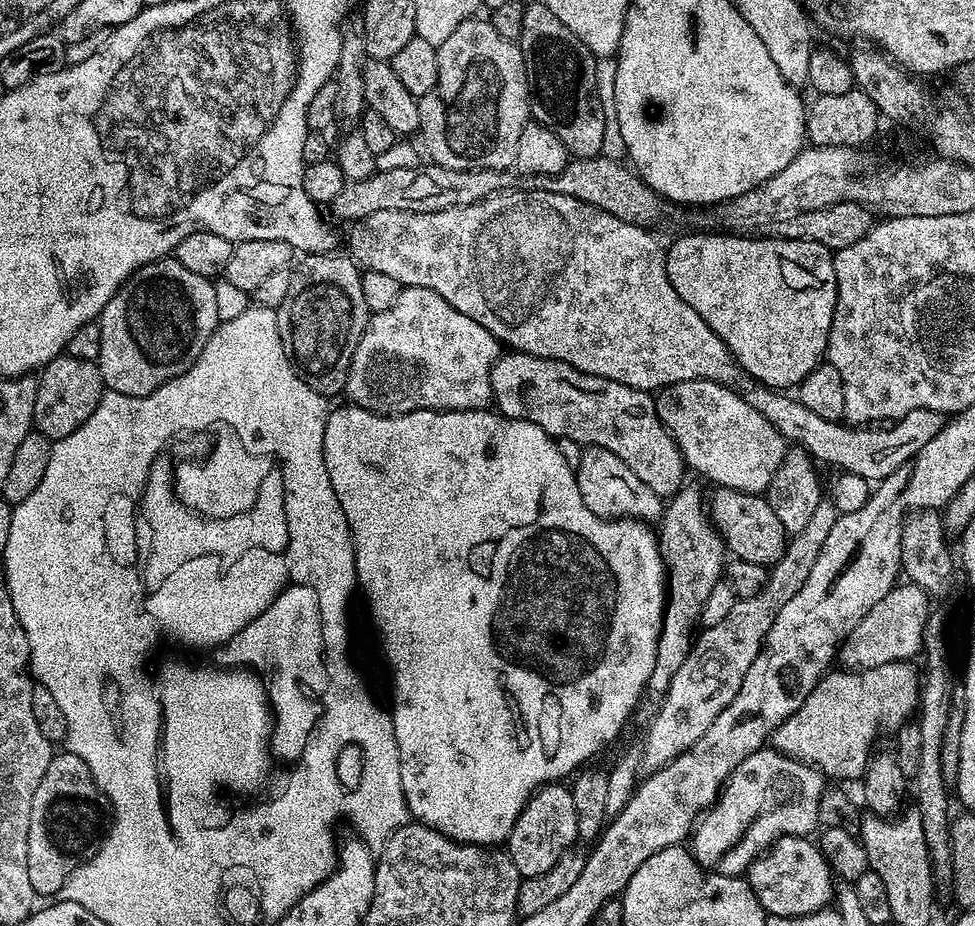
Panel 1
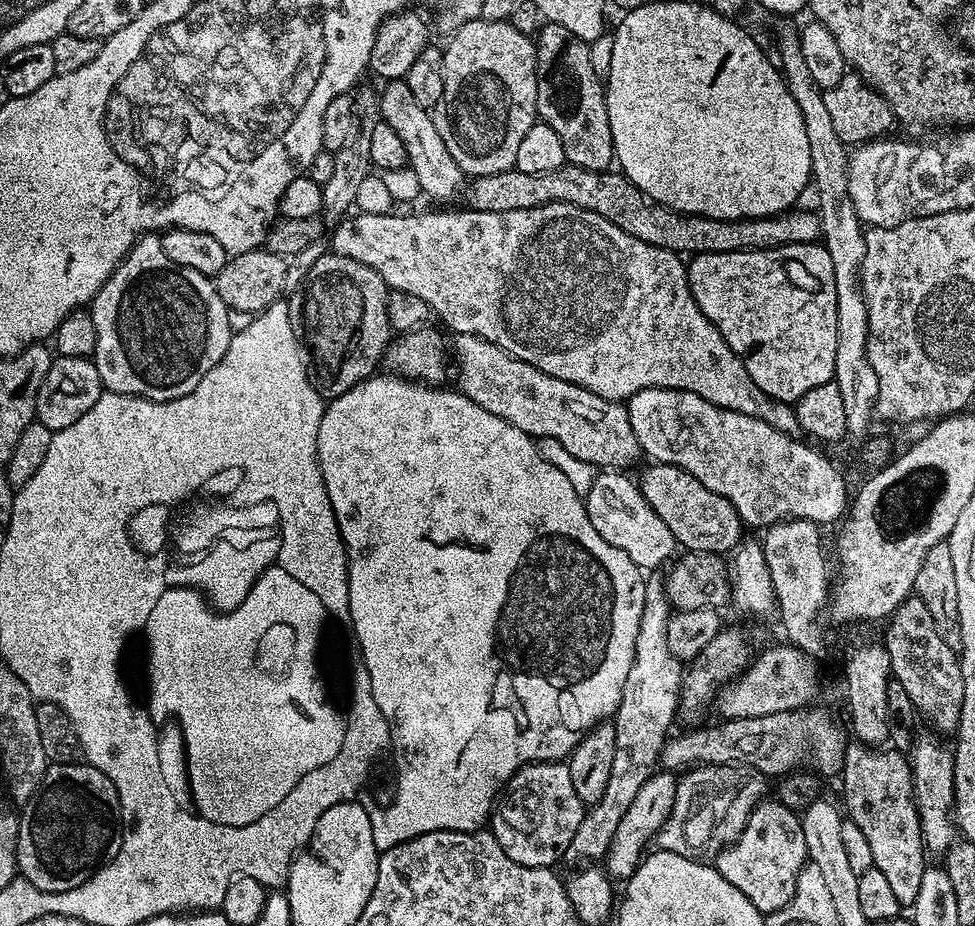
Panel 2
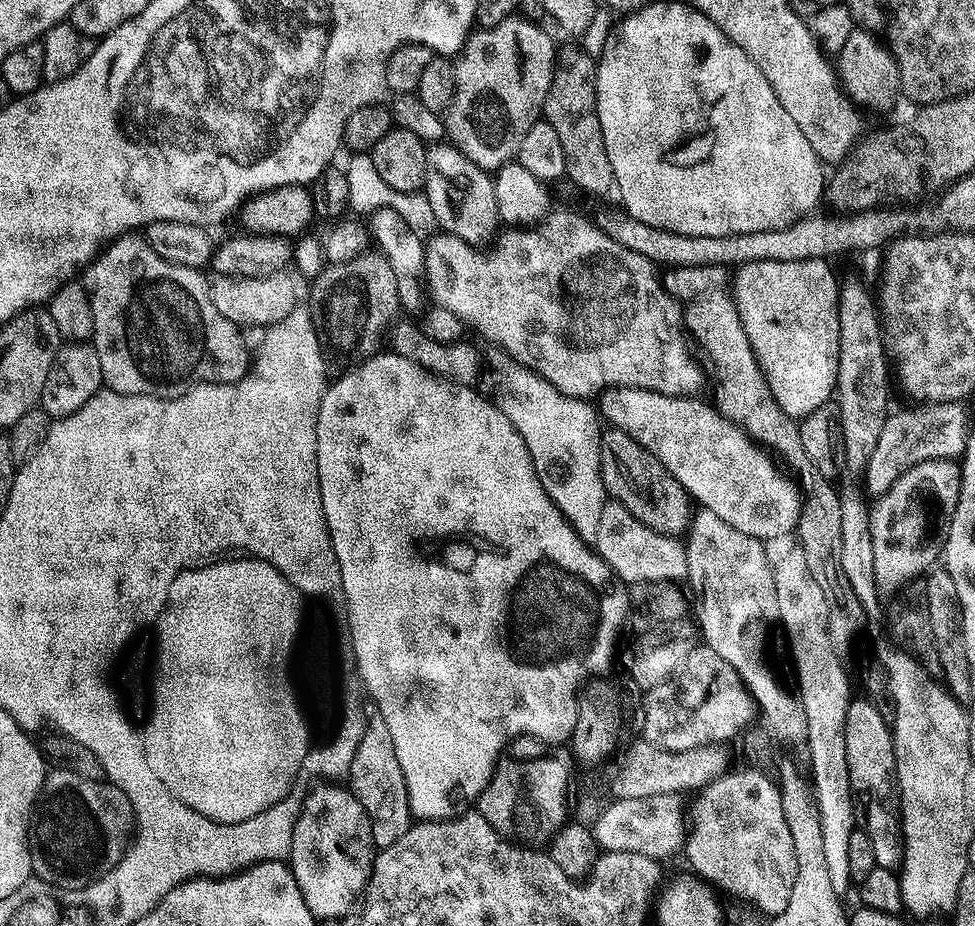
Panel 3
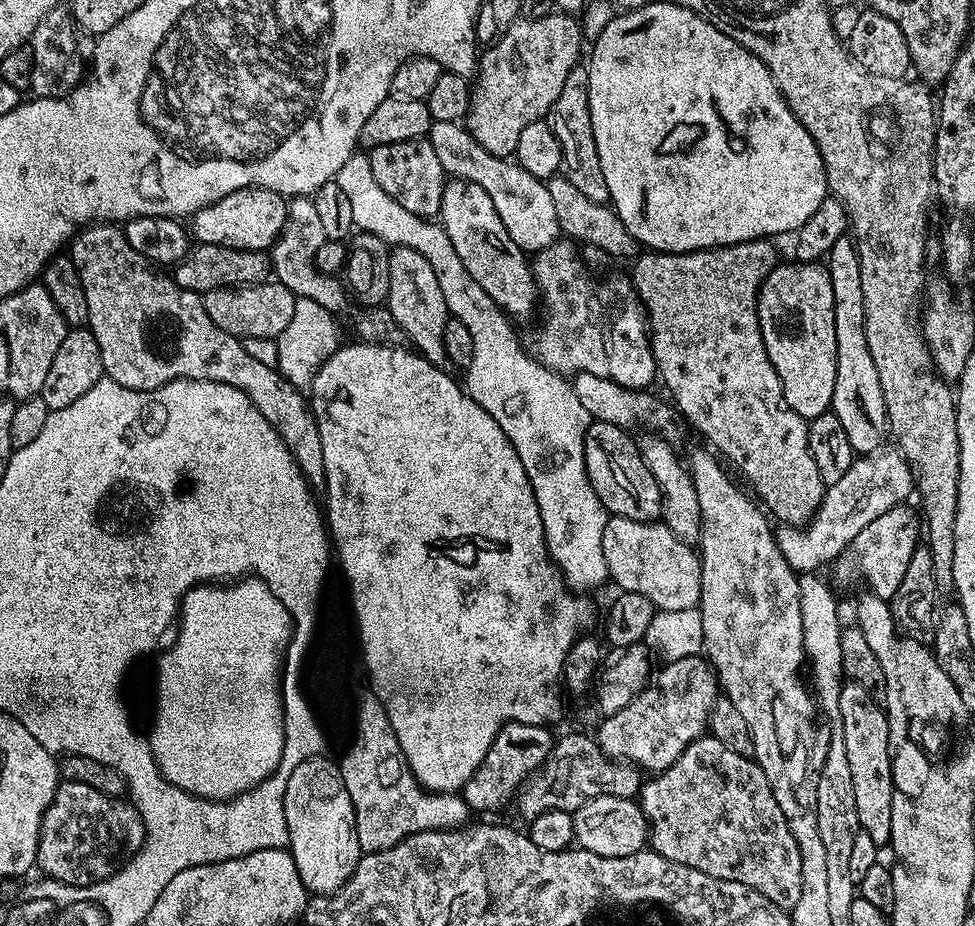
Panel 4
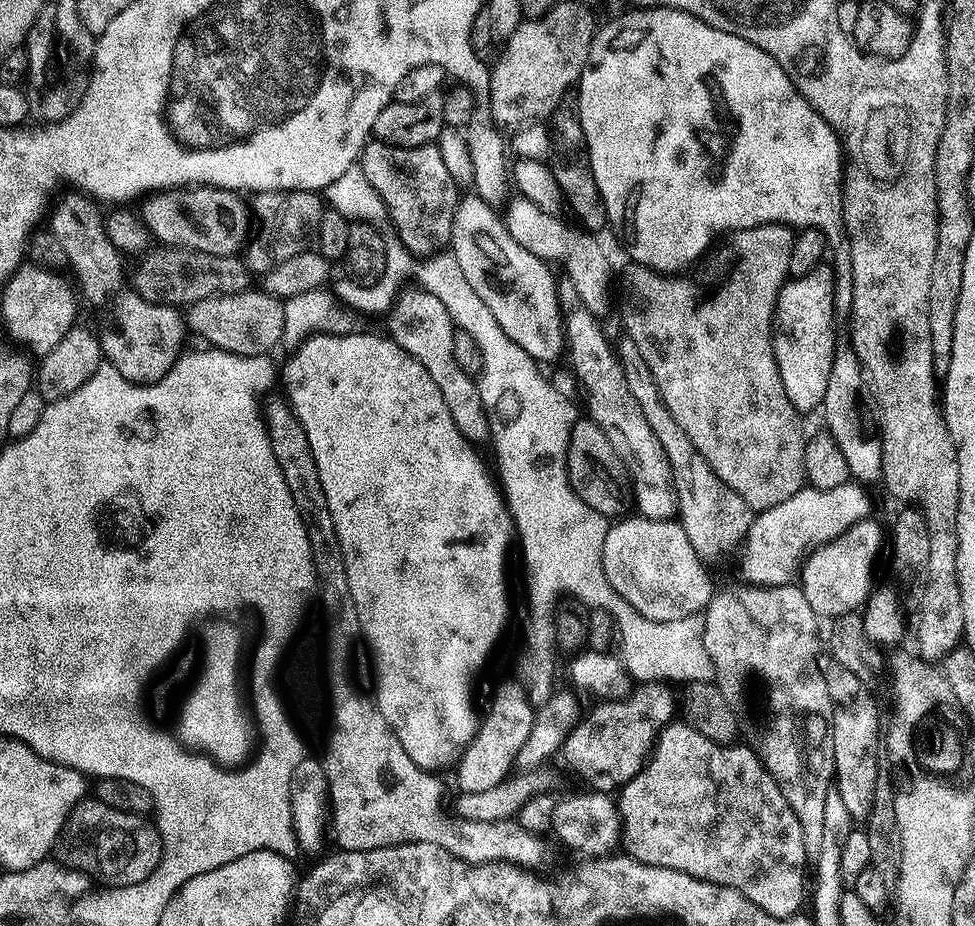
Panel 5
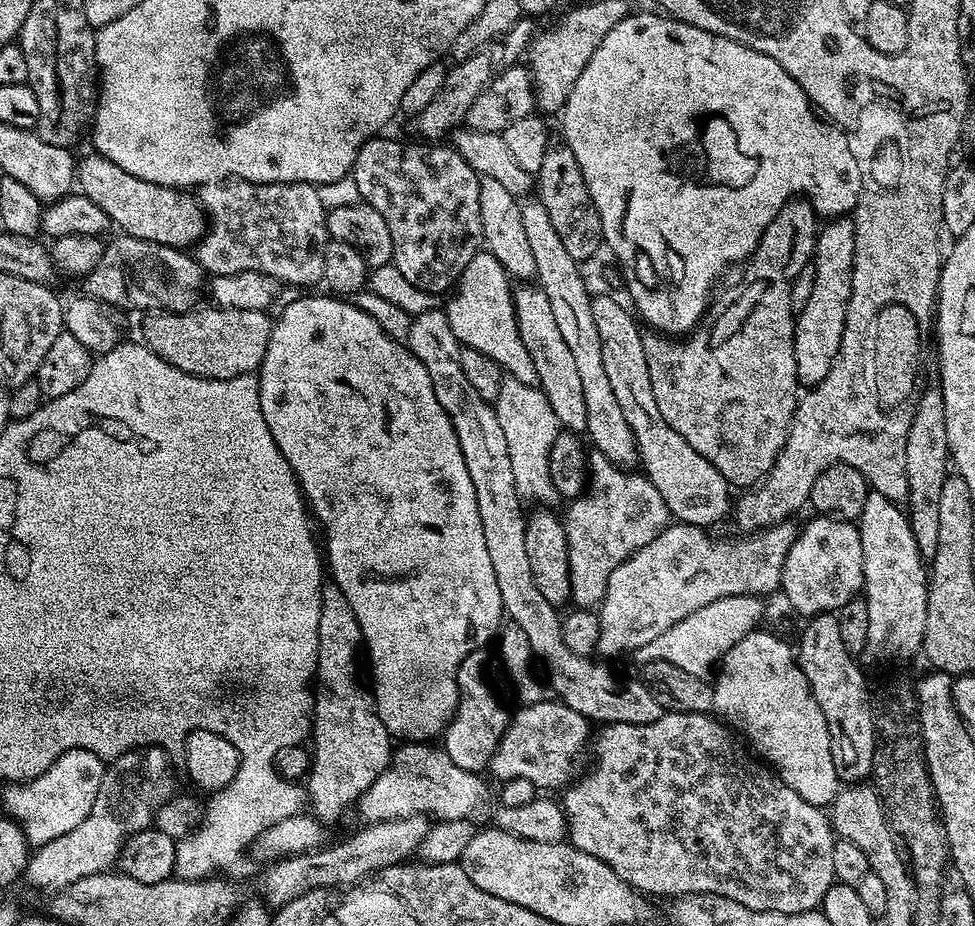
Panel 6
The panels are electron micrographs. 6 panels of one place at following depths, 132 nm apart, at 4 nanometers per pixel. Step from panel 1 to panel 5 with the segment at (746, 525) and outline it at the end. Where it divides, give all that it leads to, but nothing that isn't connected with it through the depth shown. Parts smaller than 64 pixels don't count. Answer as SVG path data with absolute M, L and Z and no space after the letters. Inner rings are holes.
M577 418L574 422L570 430L566 466L574 494L578 494L578 498L582 498L590 510L598 510L598 514L609 518L621 515L620 487L626 484L624 463L618 458L614 446L610 446L610 438L606 438L606 434L602 434L602 430L592 420Z

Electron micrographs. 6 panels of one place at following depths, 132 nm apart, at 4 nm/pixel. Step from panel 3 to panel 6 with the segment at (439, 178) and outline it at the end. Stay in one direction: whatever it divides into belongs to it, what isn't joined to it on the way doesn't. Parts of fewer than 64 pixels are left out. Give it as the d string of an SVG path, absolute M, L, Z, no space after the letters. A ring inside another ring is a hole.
M520 286L513 291L512 301L518 334L522 334L522 346L526 346L526 354L534 358L534 370L538 370L538 387L550 402L550 410L554 410L561 429L583 433L586 429L586 397L582 394L582 381L570 348L558 330L549 299L538 286Z

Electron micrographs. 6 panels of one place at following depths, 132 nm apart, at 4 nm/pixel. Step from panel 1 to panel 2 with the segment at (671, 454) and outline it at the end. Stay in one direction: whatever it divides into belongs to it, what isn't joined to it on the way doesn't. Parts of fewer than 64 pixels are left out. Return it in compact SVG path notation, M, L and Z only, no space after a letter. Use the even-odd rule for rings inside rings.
M459 334L455 339L456 341L453 344L451 341L450 344L451 351L454 353L454 380L456 376L457 382L460 383L457 384L459 391L463 392L466 398L478 402L478 406L482 406L482 410L490 410L490 414L510 422L510 426L518 426L518 430L522 430L527 436L533 438L554 438L558 442L562 442L562 446L566 446L566 450L570 450L570 454L574 454L574 458L582 458L582 462L592 465L597 470L628 470L628 467L636 459L641 458L642 451L638 438L635 437L634 430L631 429L628 409L621 401L598 398L598 394L590 394L590 390L582 390L582 386L574 386L570 382L562 382L562 378L550 378L550 374L542 374L542 370L530 366L530 362L522 362L516 356L511 356L509 352L502 350L494 342L486 342L486 338L478 338L470 334Z

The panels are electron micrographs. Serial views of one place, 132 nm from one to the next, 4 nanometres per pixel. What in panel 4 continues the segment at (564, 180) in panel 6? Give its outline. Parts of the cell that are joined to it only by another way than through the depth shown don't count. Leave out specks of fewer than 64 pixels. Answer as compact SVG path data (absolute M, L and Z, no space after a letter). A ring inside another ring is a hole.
M578 66L566 74L566 82L554 98L554 106L550 106L546 117L550 130L554 130L554 138L562 146L564 163L563 176L574 185L581 194L586 194L590 202L608 204L606 178L602 175L602 166L598 162L598 146L594 146L594 126L590 122L590 78L588 69Z

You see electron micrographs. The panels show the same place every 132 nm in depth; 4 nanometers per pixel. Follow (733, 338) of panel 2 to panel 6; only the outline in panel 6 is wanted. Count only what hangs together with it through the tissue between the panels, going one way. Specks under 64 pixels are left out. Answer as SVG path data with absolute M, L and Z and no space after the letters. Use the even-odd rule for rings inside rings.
M836 218L833 224L819 229L814 253L814 290L806 306L795 317L794 362L796 378L801 385L815 386L830 374L838 346L842 342L842 330L846 322L846 306L852 293L854 270L854 226L851 219Z

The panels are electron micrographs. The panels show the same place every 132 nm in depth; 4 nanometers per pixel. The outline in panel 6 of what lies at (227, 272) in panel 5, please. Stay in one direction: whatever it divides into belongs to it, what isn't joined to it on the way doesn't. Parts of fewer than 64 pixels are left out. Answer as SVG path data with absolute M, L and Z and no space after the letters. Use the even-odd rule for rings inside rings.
M123 234L117 237L105 243L98 266L94 266L83 281L83 291L87 295L105 300L121 310L128 310L131 304L143 310L166 312L186 312L197 307L196 299L200 296L200 287L203 284L205 287L206 273L195 255L142 238Z

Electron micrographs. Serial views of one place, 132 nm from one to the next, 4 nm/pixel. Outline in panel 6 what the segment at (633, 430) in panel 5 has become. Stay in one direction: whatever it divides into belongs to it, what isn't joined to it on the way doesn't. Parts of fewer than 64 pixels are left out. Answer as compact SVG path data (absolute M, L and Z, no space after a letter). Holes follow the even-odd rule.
M539 199L523 201L520 208L526 238L529 239L535 260L537 285L546 294L550 306L553 307L558 330L561 331L566 346L570 348L582 381L582 394L586 397L587 439L590 444L592 439L591 447L601 452L611 464L617 464L625 470L635 469L640 464L636 439L630 430L630 422L626 422L626 414L622 414L622 406L618 406L618 398L614 398L614 390L611 389L610 381L606 378L606 370L603 369L601 338L594 323L592 294L591 291L588 292L580 270L581 265L567 253L567 249L554 231L554 226L551 225L546 208Z

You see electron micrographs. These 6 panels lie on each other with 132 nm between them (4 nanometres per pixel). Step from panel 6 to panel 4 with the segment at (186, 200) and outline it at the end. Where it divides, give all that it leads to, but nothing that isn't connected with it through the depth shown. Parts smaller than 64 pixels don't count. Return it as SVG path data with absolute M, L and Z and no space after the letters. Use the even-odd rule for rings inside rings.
M243 188L234 190L234 194L226 194L226 198L218 198L218 202L193 212L190 217L190 236L196 244L264 252L271 249L280 237L287 217L288 200L279 192L269 188Z

